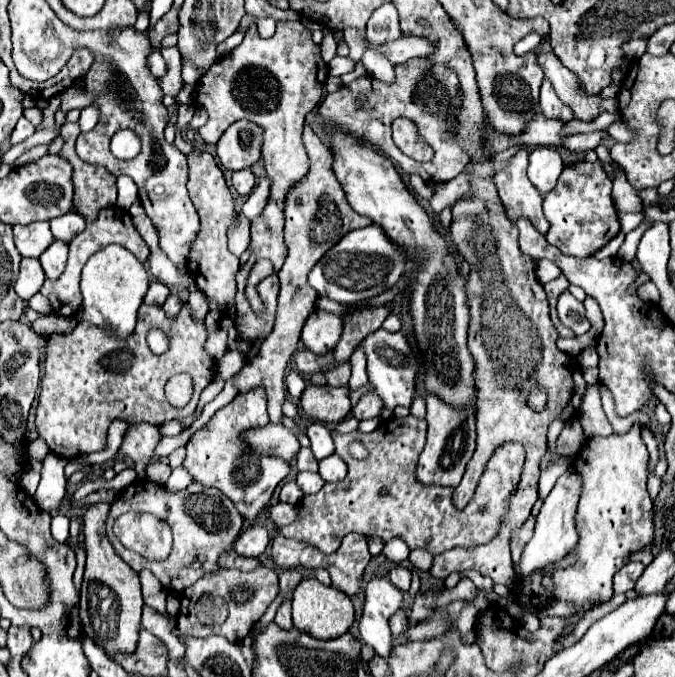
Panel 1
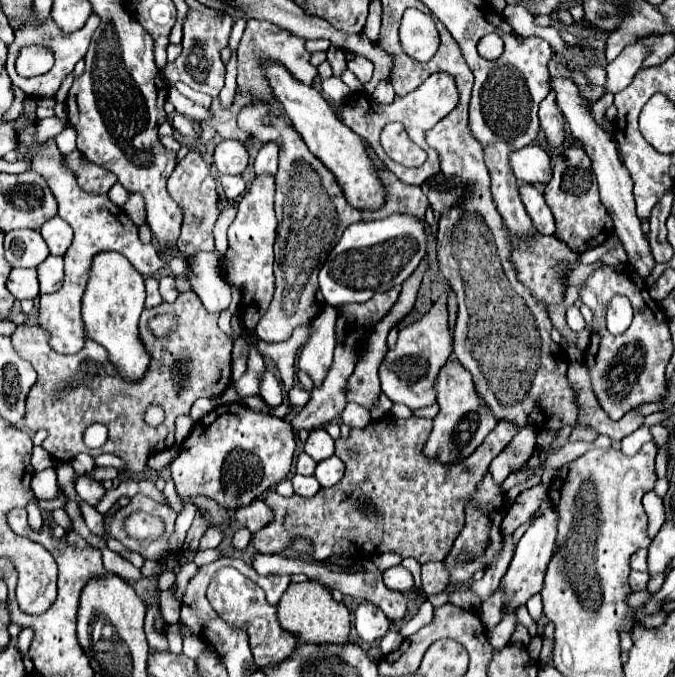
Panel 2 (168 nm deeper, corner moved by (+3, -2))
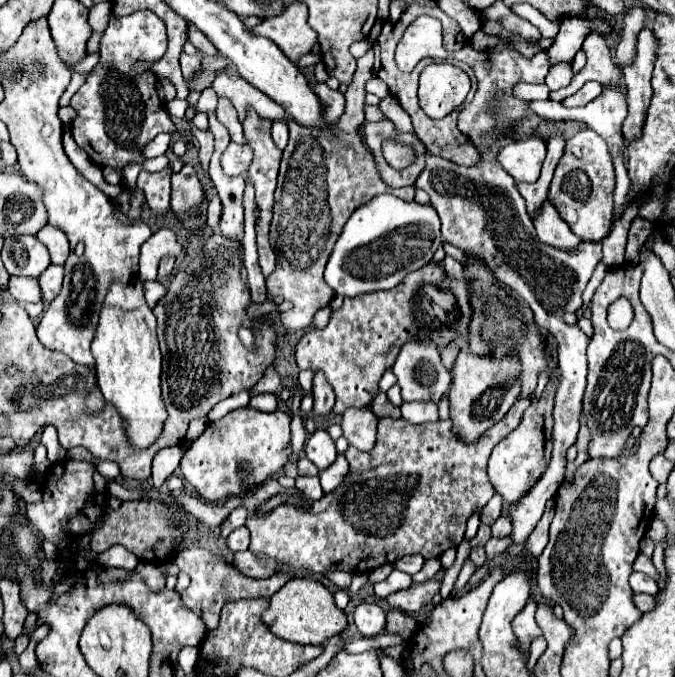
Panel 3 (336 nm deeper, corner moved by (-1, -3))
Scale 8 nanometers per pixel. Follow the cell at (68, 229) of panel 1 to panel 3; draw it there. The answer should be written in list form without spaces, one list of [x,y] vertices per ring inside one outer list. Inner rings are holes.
[[[46,225],[42,227],[36,237],[40,239],[40,243],[44,243],[48,247],[48,253],[50,253],[50,259],[54,265],[64,265],[64,261],[68,259],[68,239],[66,235],[58,229],[58,227],[52,227],[52,225]]]

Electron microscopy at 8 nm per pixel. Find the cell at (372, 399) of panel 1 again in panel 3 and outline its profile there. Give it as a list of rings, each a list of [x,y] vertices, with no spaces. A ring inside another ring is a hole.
[[[364,407],[344,411],[340,427],[342,435],[348,439],[350,445],[360,451],[370,451],[376,445],[376,425],[378,417],[370,411],[370,407]]]

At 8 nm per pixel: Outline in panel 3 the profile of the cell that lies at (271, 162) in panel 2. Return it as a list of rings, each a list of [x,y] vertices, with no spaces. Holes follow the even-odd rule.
[[[286,119],[274,121],[274,125],[272,125],[272,139],[274,139],[276,147],[280,147],[280,149],[286,147],[286,141],[288,141],[288,123],[286,123]]]

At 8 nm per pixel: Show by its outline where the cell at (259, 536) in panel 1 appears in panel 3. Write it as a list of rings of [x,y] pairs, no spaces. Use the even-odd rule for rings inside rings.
[[[238,527],[236,531],[232,531],[226,539],[228,549],[232,551],[246,551],[250,545],[250,531],[246,527]]]

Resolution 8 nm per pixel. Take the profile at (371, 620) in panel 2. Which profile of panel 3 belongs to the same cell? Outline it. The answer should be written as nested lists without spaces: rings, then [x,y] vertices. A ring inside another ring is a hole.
[[[360,603],[354,607],[352,611],[354,623],[358,627],[358,631],[364,637],[374,637],[380,631],[384,631],[384,623],[386,623],[386,613],[378,603]]]

